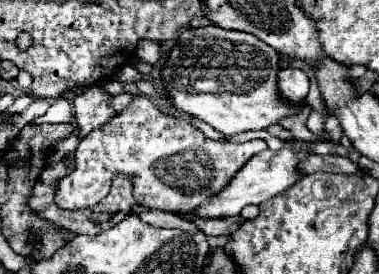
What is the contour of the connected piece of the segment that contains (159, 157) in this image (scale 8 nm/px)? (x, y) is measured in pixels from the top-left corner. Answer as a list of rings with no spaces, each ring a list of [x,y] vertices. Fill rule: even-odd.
[[[138,96],[126,110],[116,114],[102,128],[92,130],[76,148],[76,168],[72,174],[64,176],[56,188],[56,204],[66,210],[90,208],[96,206],[108,192],[110,182],[116,174],[130,174],[134,180],[134,200],[136,204],[144,204],[150,208],[166,210],[178,214],[180,210],[192,210],[192,206],[200,206],[200,202],[208,202],[212,194],[218,194],[228,184],[228,178],[248,162],[256,152],[266,150],[264,140],[250,140],[244,144],[226,144],[218,140],[206,138],[200,130],[190,126],[188,118],[172,118],[162,114],[146,96]]]

